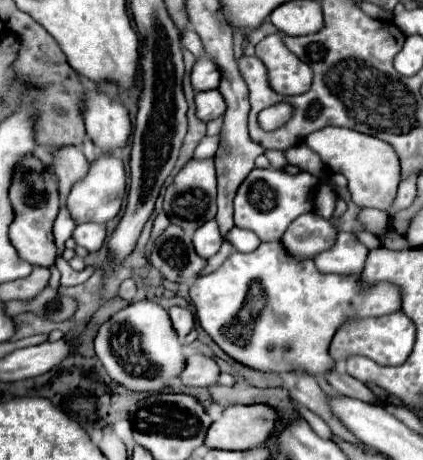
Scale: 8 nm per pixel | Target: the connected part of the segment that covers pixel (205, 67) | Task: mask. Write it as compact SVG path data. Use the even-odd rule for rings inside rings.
M200 58L200 60L196 60L196 64L194 64L192 72L190 72L190 82L192 82L194 92L212 90L212 88L218 88L220 74L218 74L216 66L208 58Z

